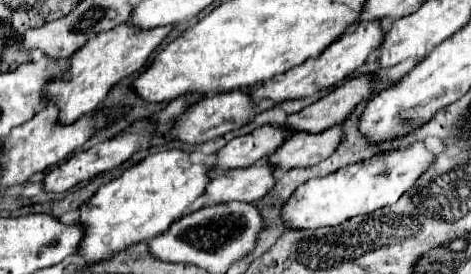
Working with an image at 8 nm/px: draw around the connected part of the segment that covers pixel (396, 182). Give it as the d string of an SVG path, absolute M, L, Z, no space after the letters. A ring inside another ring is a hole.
M415 141L413 145L401 151L387 151L373 155L361 163L353 163L341 167L339 171L315 177L305 185L297 187L297 191L289 197L285 205L285 221L291 229L315 229L337 225L355 215L367 215L375 209L397 203L397 199L415 187L417 179L435 163L435 153L427 149L423 141Z

